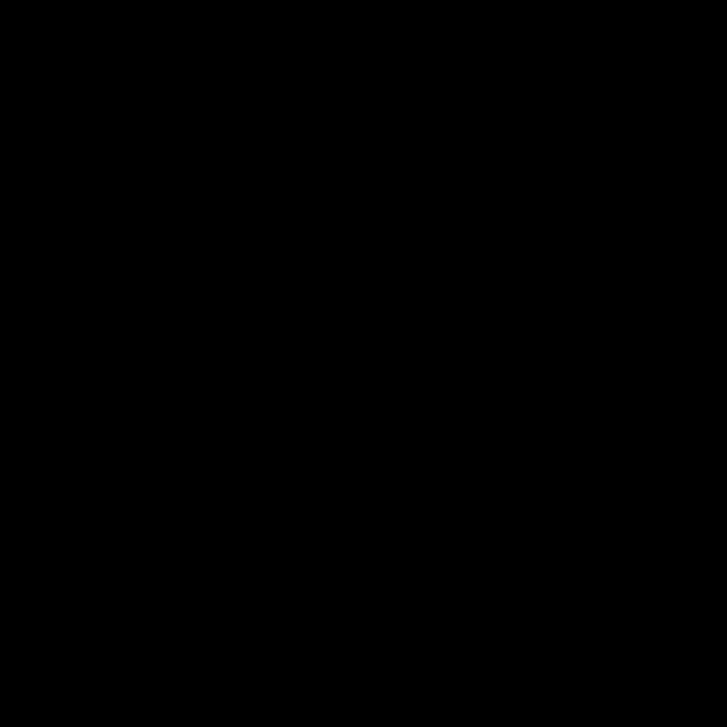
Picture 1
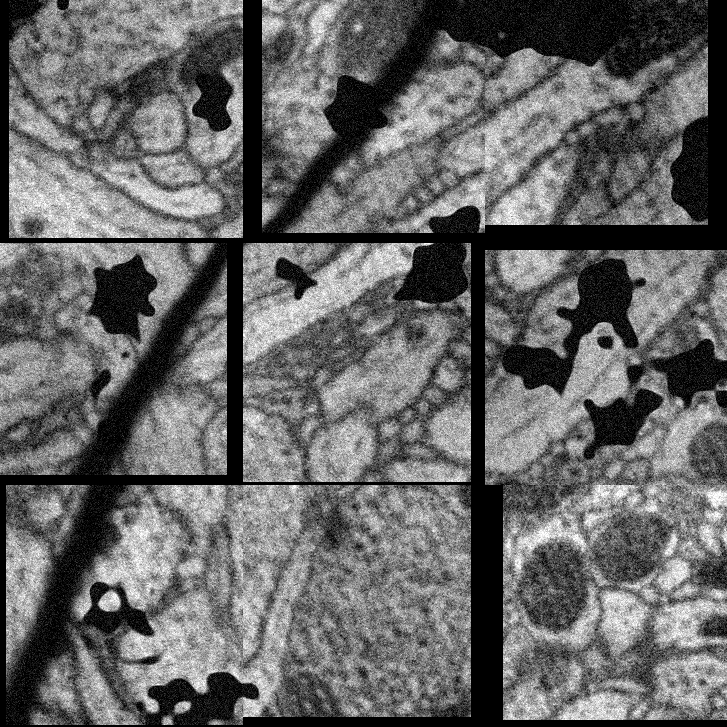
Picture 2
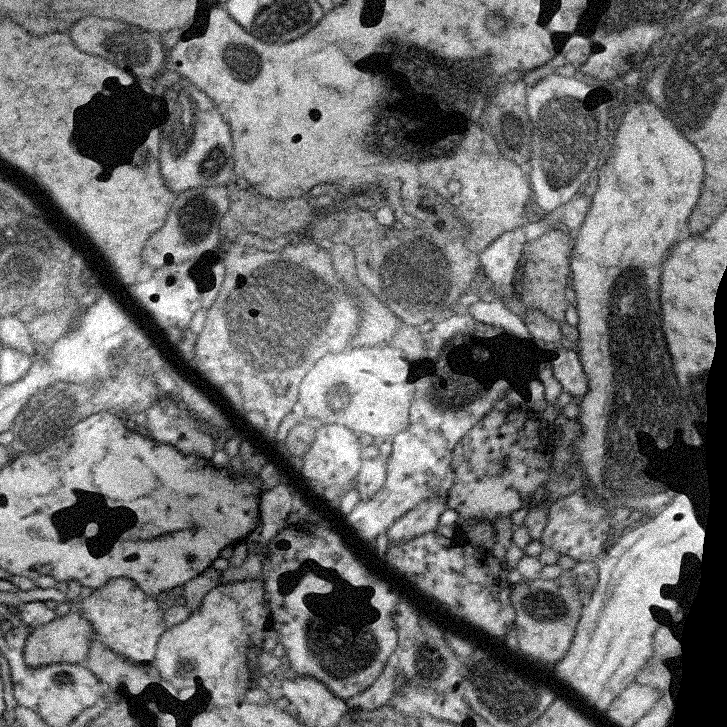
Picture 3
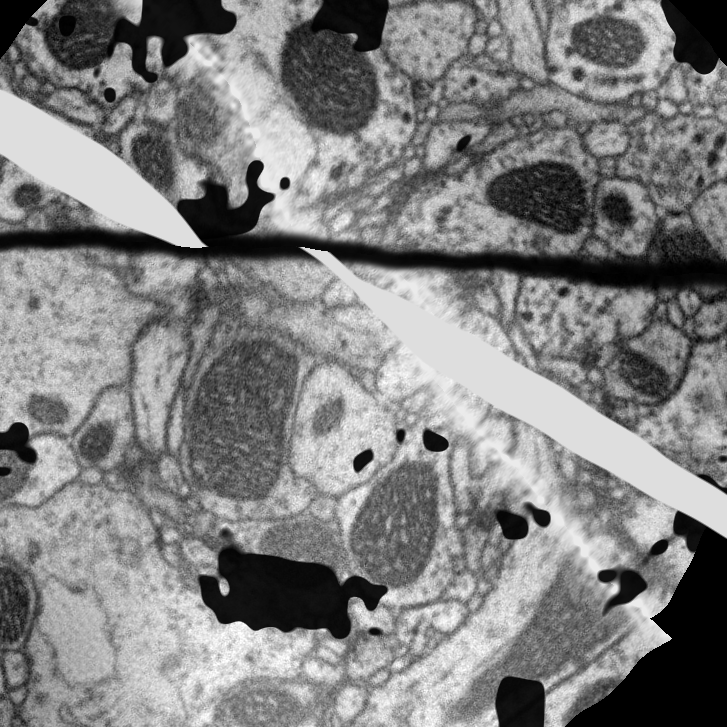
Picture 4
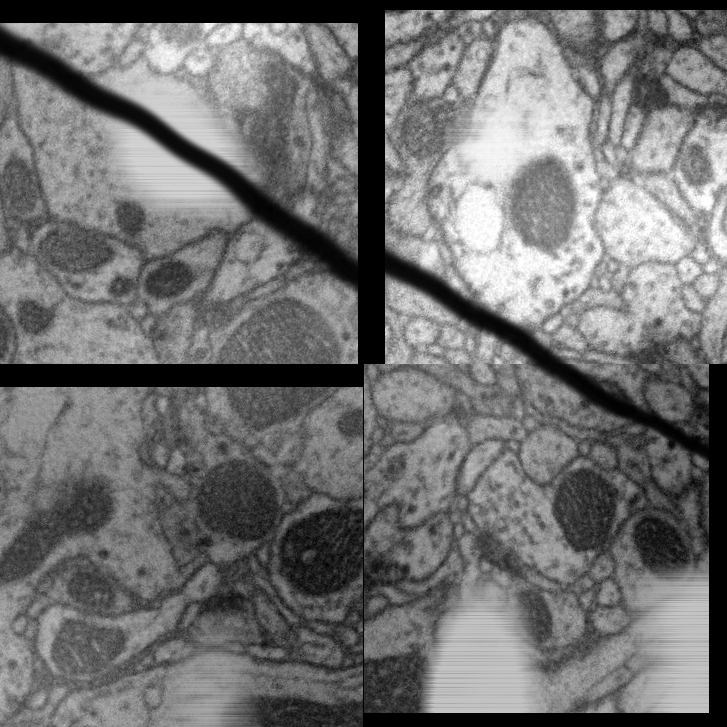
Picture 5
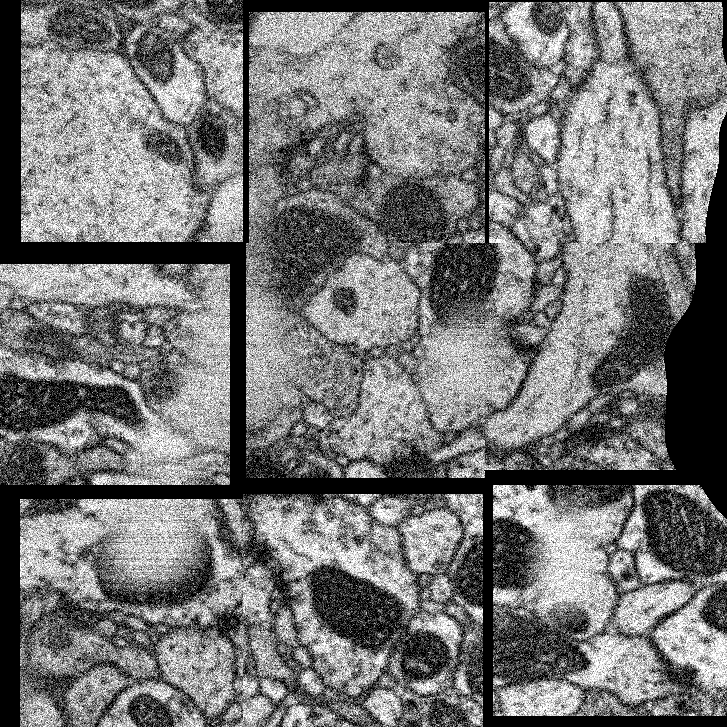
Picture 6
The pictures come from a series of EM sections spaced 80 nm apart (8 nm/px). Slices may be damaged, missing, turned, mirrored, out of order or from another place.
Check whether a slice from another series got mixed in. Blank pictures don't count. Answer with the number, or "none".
2

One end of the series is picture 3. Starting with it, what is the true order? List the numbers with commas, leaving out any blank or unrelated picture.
3, 5, 4, 6

